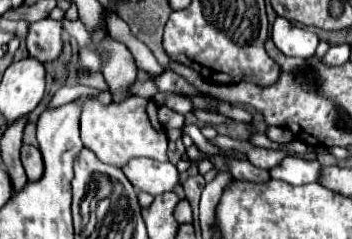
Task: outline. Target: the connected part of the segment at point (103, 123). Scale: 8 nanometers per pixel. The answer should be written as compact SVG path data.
M134 96L120 104L100 106L96 98L80 98L84 100L84 110L80 116L80 136L86 148L90 148L102 162L122 168L128 160L146 156L154 160L168 160L166 156L166 130L156 118L156 104L152 100Z

